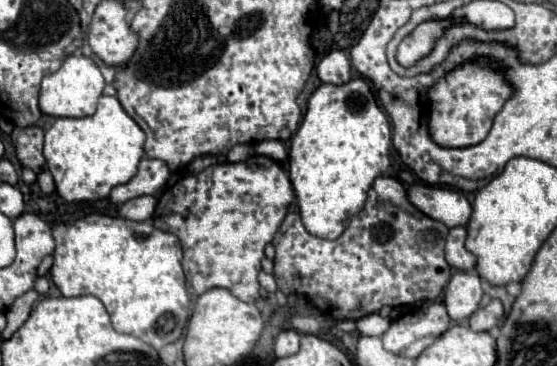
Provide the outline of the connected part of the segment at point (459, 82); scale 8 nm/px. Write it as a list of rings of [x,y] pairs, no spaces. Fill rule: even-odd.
[[[487,60],[479,62],[465,62],[463,66],[449,72],[445,78],[441,78],[431,90],[431,114],[429,128],[431,138],[445,148],[465,148],[479,144],[489,134],[489,128],[493,124],[493,116],[503,108],[505,100],[513,94],[511,86],[505,82],[501,72],[495,72],[489,68]]]

